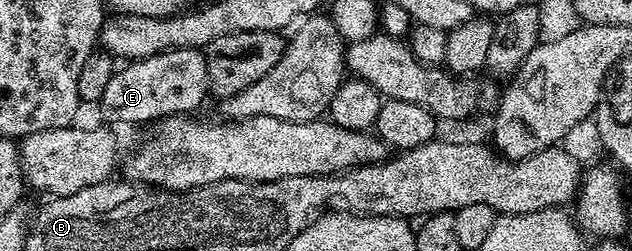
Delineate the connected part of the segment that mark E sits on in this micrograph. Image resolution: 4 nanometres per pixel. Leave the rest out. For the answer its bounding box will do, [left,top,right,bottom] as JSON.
[99,50,208,124]

